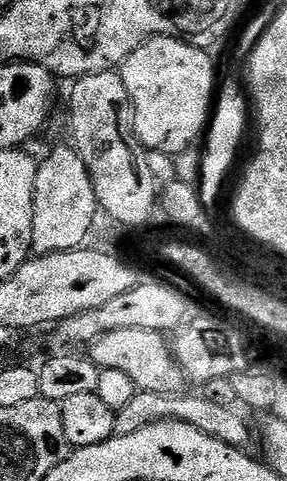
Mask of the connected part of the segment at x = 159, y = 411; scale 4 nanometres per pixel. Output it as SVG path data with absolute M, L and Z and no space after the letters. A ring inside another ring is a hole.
M137 390L135 397L129 403L116 412L114 429L116 435L129 435L138 433L138 429L146 429L146 425L154 425L163 419L177 419L183 423L194 425L202 433L214 437L231 447L241 449L247 448L248 442L254 439L254 431L248 428L248 423L239 415L239 410L222 405L213 405L211 401L206 401L203 394L188 395L181 393L179 395L167 395L166 393L150 393L149 391Z

